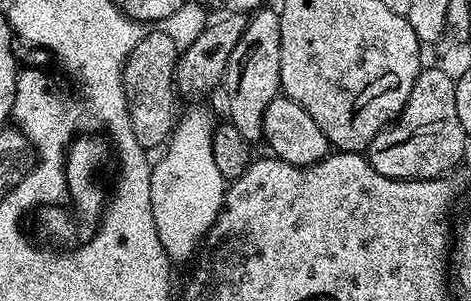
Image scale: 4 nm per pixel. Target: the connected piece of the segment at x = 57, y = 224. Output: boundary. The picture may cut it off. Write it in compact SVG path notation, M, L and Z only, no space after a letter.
M83 133L71 140L67 149L67 166L63 168L67 178L66 198L71 199L75 206L75 227L67 215L59 215L60 208L47 205L42 208L41 214L47 218L47 235L55 239L63 235L66 250L76 251L85 245L89 236L98 228L109 199L109 191L103 188L103 174L113 167L113 148L110 139L99 133Z

